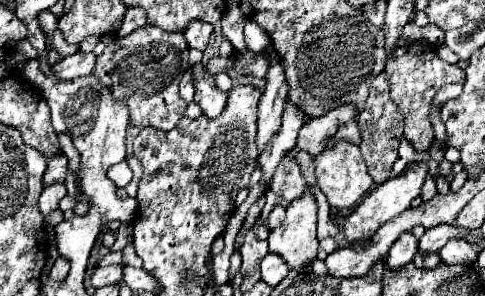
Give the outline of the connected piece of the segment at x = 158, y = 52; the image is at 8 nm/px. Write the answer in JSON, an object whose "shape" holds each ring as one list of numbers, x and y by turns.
{"shape":[[145,25,127,37,117,37,115,41,111,41,105,47,105,53,97,57,97,65,95,65,93,73,101,79,103,85,109,85,115,99,127,103,127,107,131,111,131,125,135,125,135,127,149,125,149,127,155,127,161,131,169,131,177,125,177,121,185,115,185,109,187,109,187,103,179,97,179,81,189,67,187,55,189,55,189,45,181,31,169,33,159,27]]}

